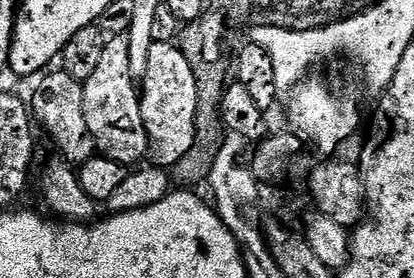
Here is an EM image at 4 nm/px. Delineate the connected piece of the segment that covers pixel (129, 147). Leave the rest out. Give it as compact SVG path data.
M121 33L103 45L99 64L84 80L84 130L93 137L98 154L126 167L136 166L147 155L147 140L143 132L138 90L131 89L128 34Z

